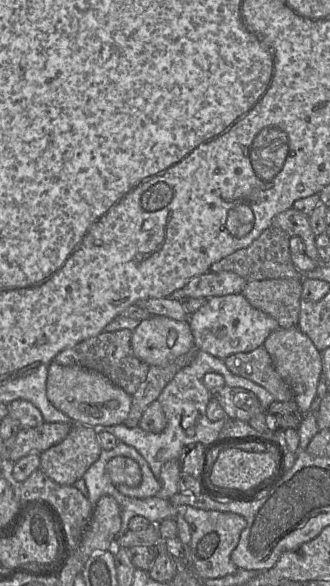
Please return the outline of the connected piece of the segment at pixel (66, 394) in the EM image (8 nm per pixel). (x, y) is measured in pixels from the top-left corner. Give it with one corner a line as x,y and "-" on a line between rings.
52,361
48,365
46,394
50,403
67,415
72,424
100,429
122,424
127,418
132,396
98,371
79,366
63,366

